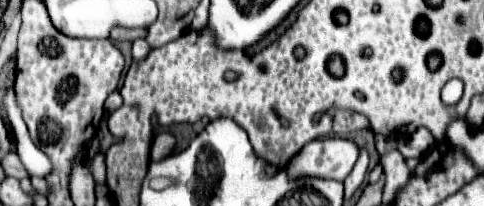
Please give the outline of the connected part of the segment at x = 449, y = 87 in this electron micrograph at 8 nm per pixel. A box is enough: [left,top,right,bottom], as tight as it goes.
[441,78,464,105]

